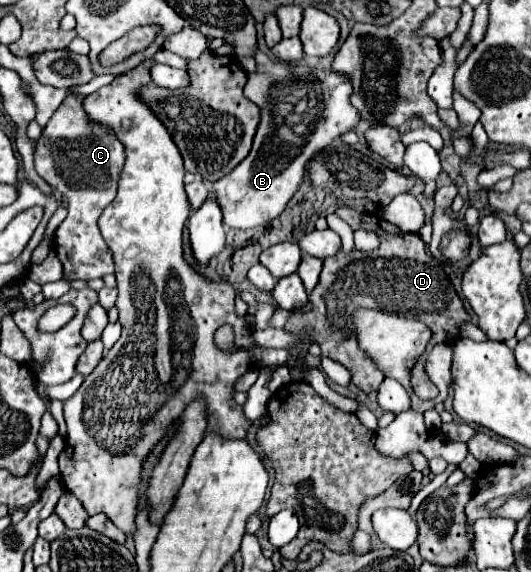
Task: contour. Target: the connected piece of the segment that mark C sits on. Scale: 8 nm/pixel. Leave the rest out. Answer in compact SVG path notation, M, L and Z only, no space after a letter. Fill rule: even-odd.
M69 91L61 107L43 127L41 137L35 141L35 169L37 173L67 199L67 217L55 231L55 253L63 265L65 279L101 279L113 273L113 253L103 241L97 219L101 211L115 199L117 183L125 163L125 147L115 133L89 121L83 109L85 95ZM89 185L89 187L77 187Z

